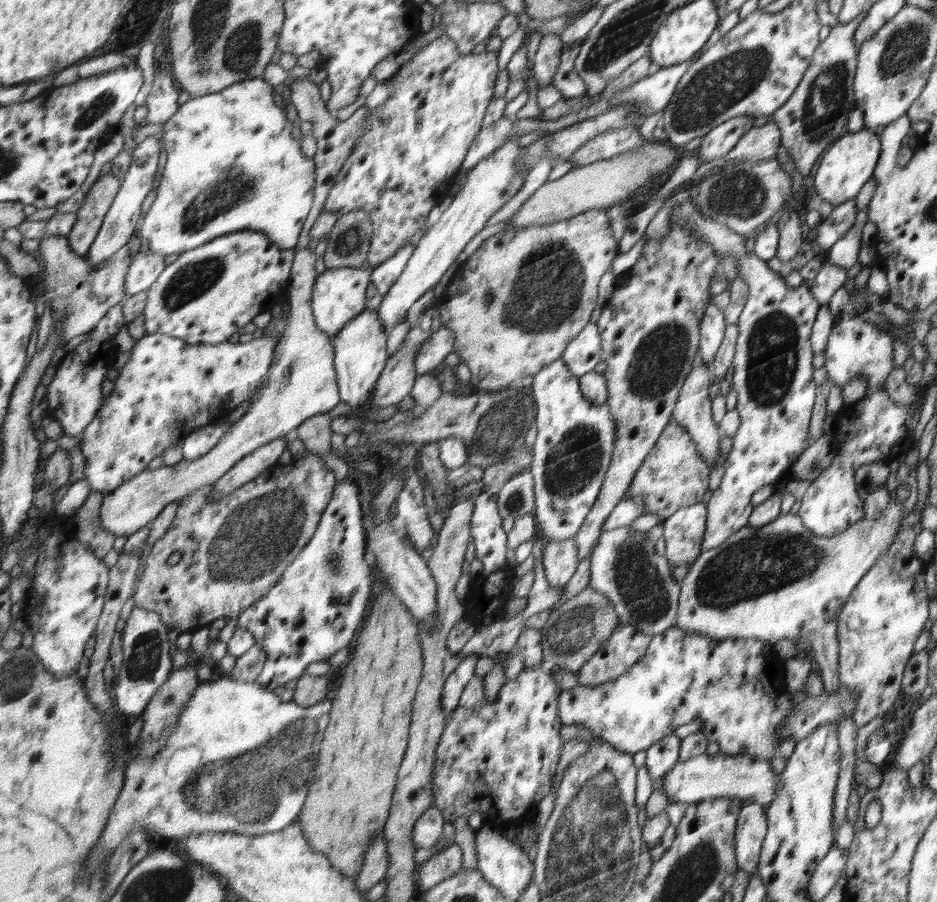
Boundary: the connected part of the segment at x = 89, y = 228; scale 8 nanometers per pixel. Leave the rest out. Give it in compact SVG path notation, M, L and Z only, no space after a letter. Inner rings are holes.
M112 173L98 178L92 186L78 211L78 224L68 237L76 254L85 256L92 250L122 188L123 182Z

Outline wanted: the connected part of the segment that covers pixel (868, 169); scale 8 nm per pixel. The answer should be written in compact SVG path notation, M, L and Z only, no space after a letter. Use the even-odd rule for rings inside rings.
M870 129L860 130L860 132L847 133L828 150L824 152L820 166L816 170L814 188L820 198L829 202L833 207L844 204L862 192L864 185L867 185L871 178L874 177L874 166L878 158L882 157L880 152L880 138L870 132Z

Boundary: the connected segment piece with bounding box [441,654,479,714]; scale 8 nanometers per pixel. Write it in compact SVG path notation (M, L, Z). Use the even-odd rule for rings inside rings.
M476 654L466 655L460 660L460 664L445 682L443 698L441 698L444 714L452 713L458 708L459 698L468 681L474 676L478 660L479 658L476 658Z

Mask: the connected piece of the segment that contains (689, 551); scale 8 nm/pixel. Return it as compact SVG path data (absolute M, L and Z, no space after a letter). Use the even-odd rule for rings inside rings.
M696 503L678 510L662 522L666 554L670 565L691 565L703 552L707 505Z

